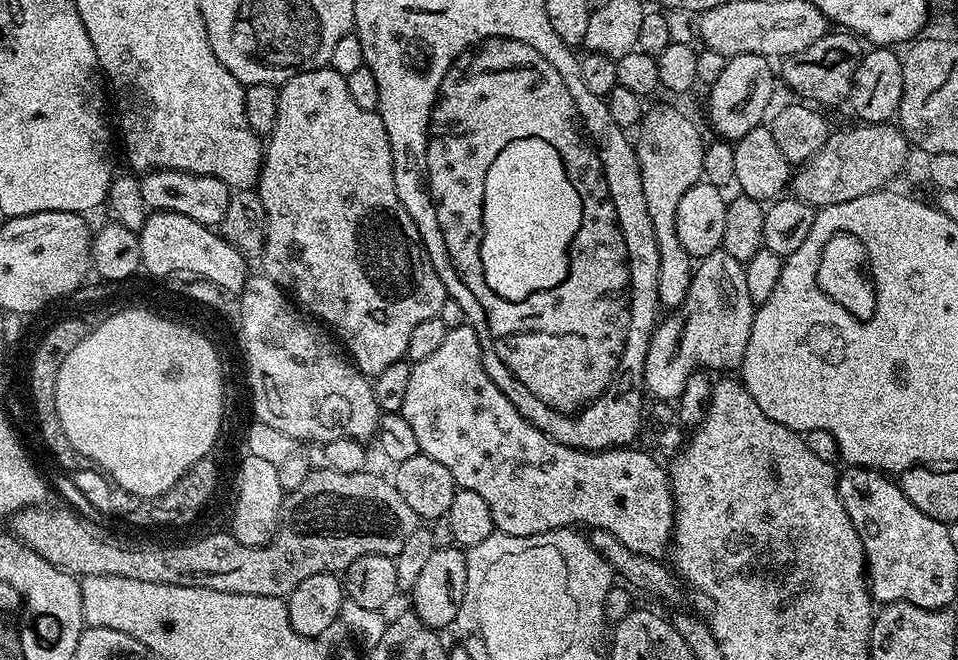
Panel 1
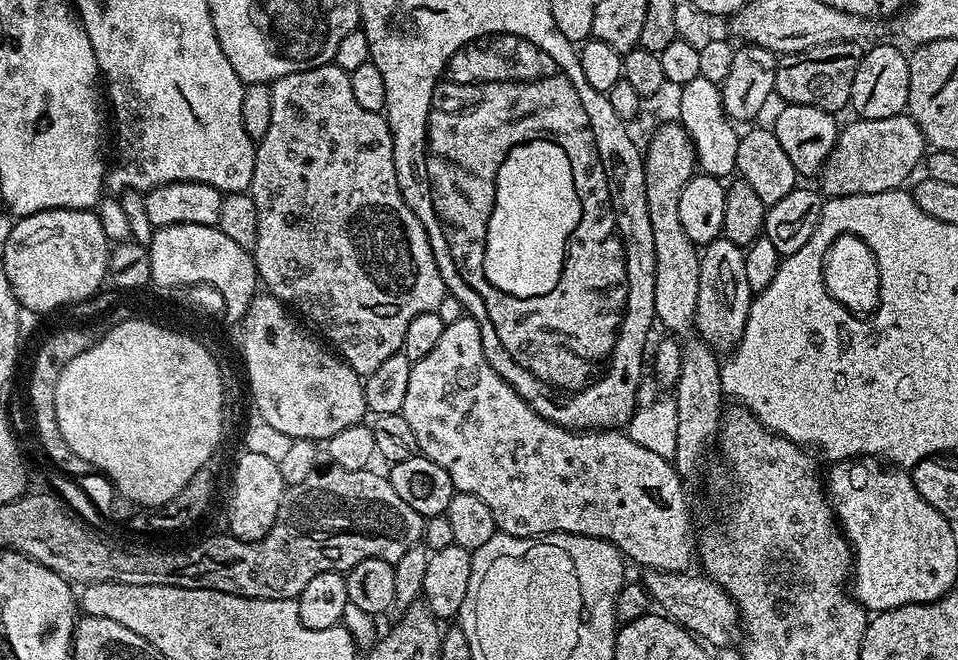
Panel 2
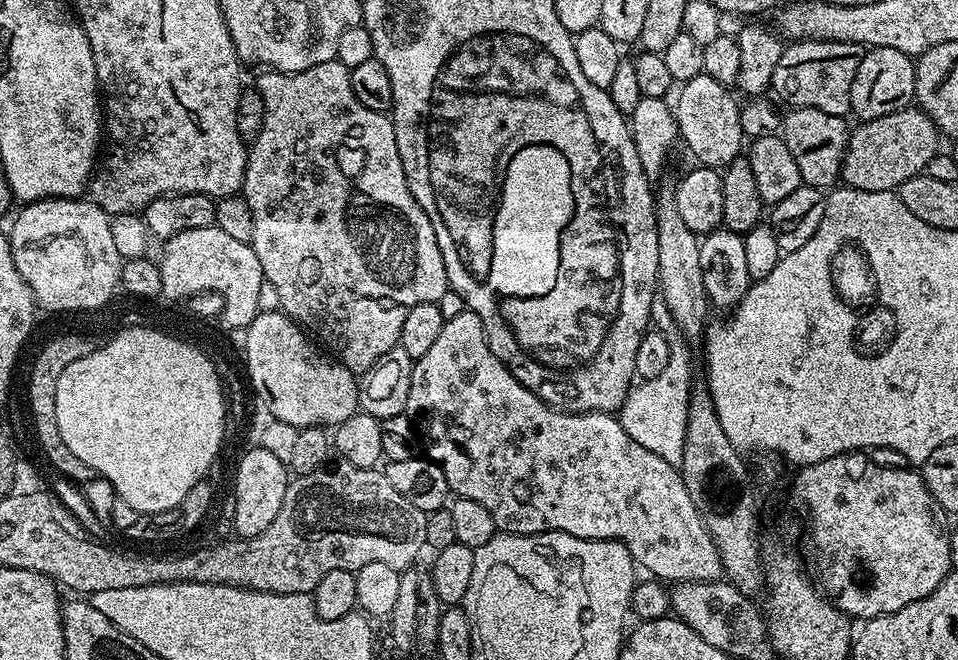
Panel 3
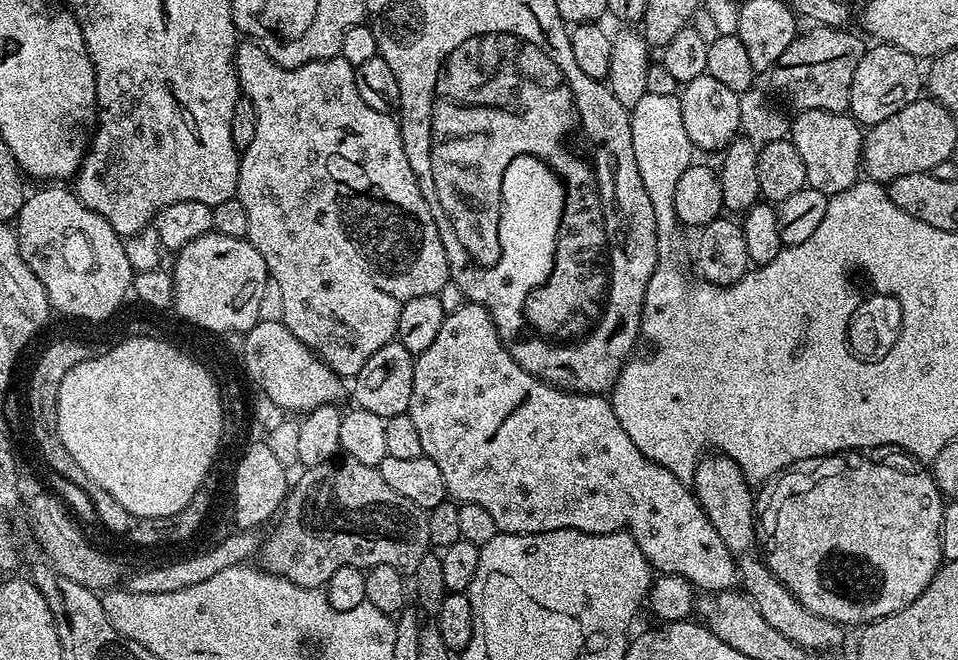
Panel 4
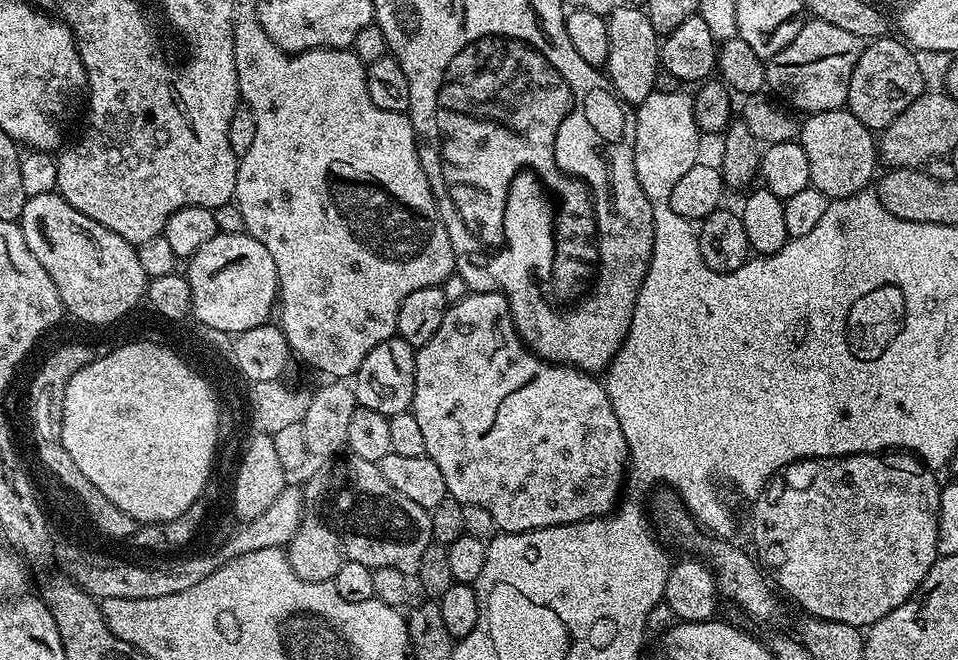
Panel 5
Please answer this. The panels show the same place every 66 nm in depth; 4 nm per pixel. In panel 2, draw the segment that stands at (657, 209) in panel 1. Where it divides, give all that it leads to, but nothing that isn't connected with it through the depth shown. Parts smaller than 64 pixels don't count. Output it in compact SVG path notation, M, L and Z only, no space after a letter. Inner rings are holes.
M679 122L664 124L648 140L648 149L643 149L644 181L646 182L646 210L650 214L650 230L654 233L654 310L656 320L665 328L665 333L692 332L696 322L698 306L698 274L700 273L700 252L697 244L686 234L678 214L678 198L682 198L682 190L692 176L697 175L695 146L691 136Z

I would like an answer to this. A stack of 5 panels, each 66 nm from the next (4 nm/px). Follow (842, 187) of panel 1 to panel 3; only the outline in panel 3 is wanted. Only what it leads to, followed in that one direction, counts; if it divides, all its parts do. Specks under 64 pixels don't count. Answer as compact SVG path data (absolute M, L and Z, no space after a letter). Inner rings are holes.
M919 106L857 123L848 138L848 151L840 165L840 180L858 190L891 192L899 189L902 182L914 179L927 169L930 158L941 151L940 140L942 134L935 122Z

